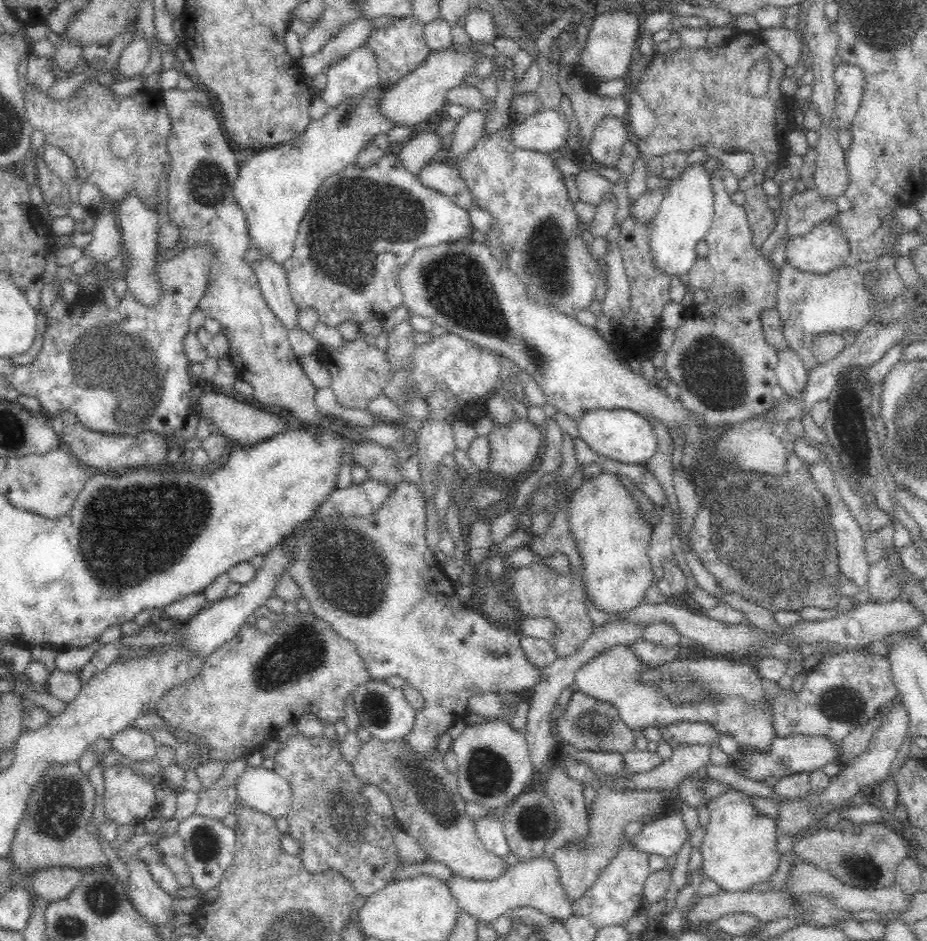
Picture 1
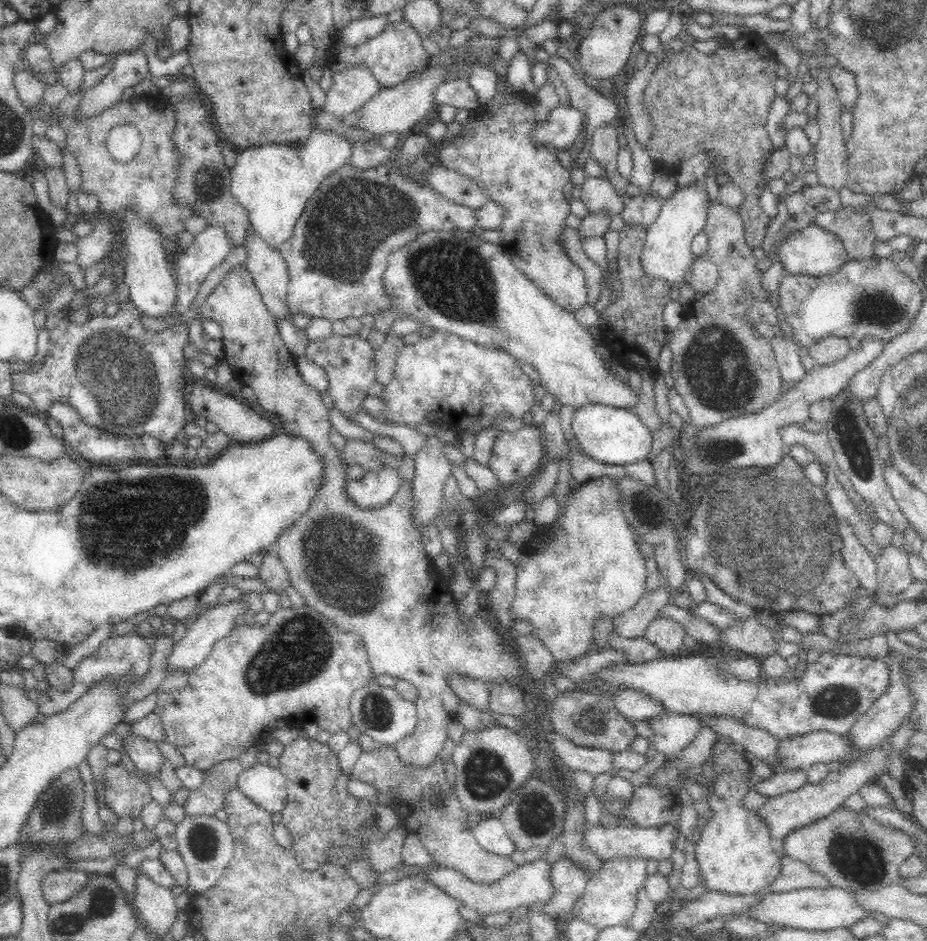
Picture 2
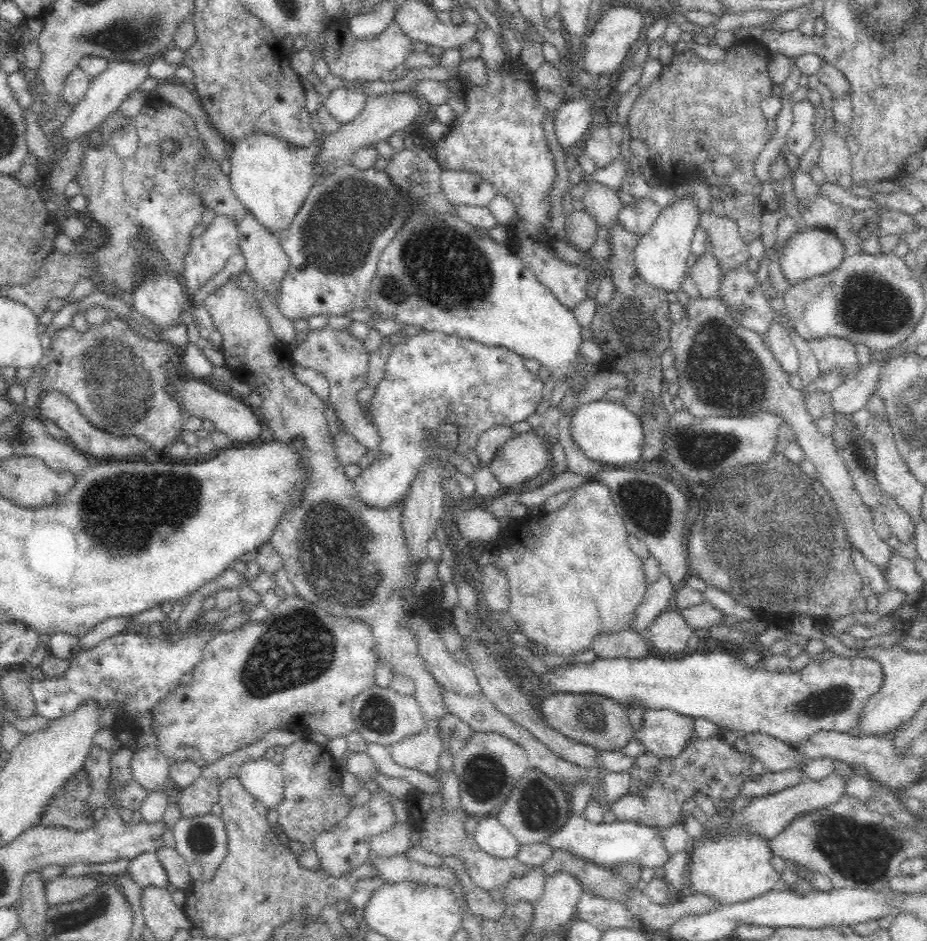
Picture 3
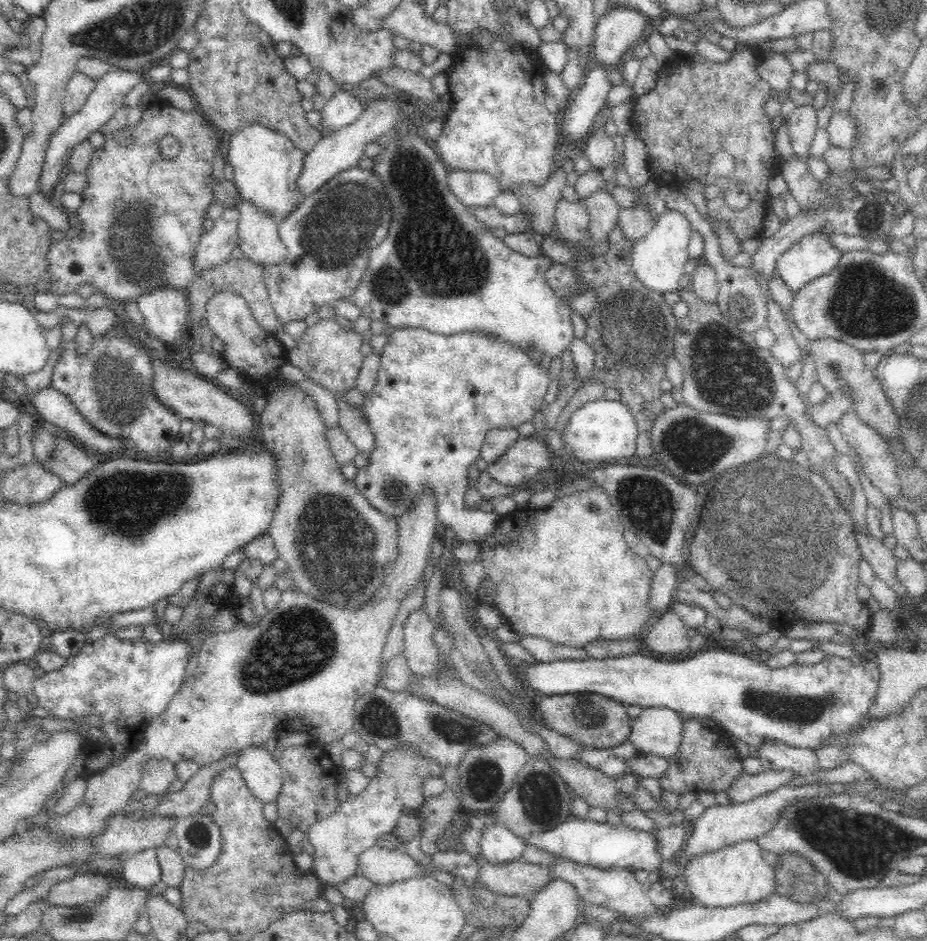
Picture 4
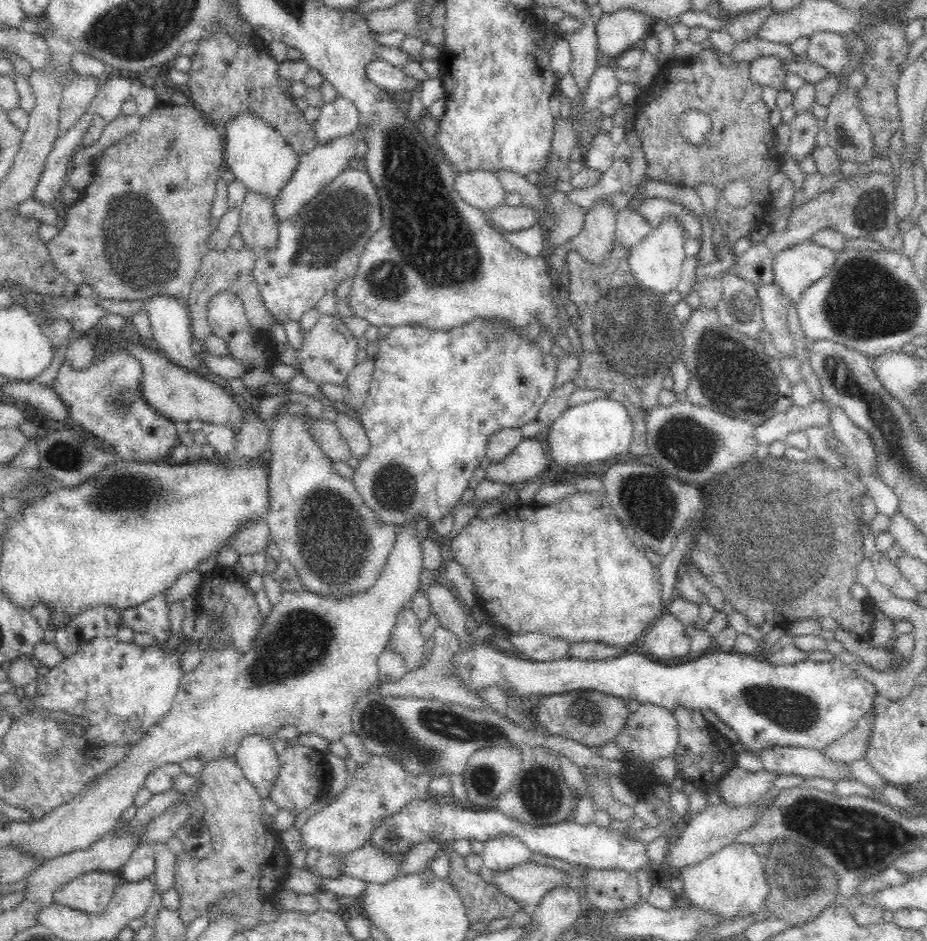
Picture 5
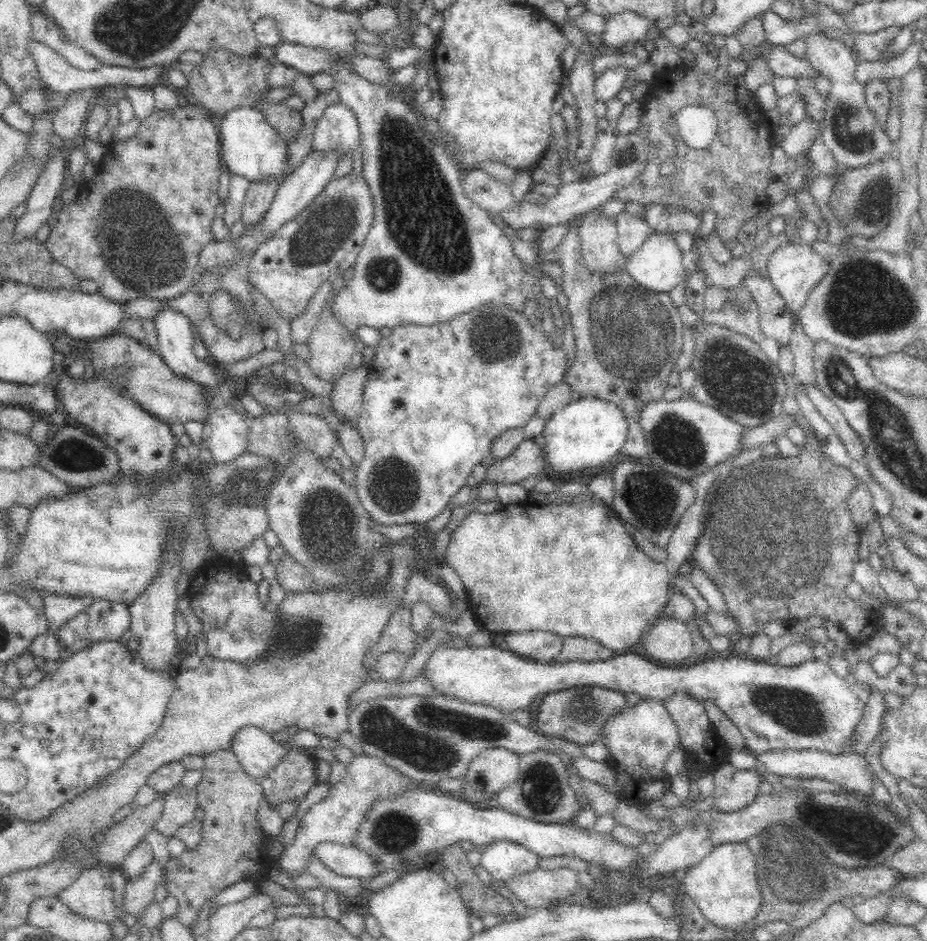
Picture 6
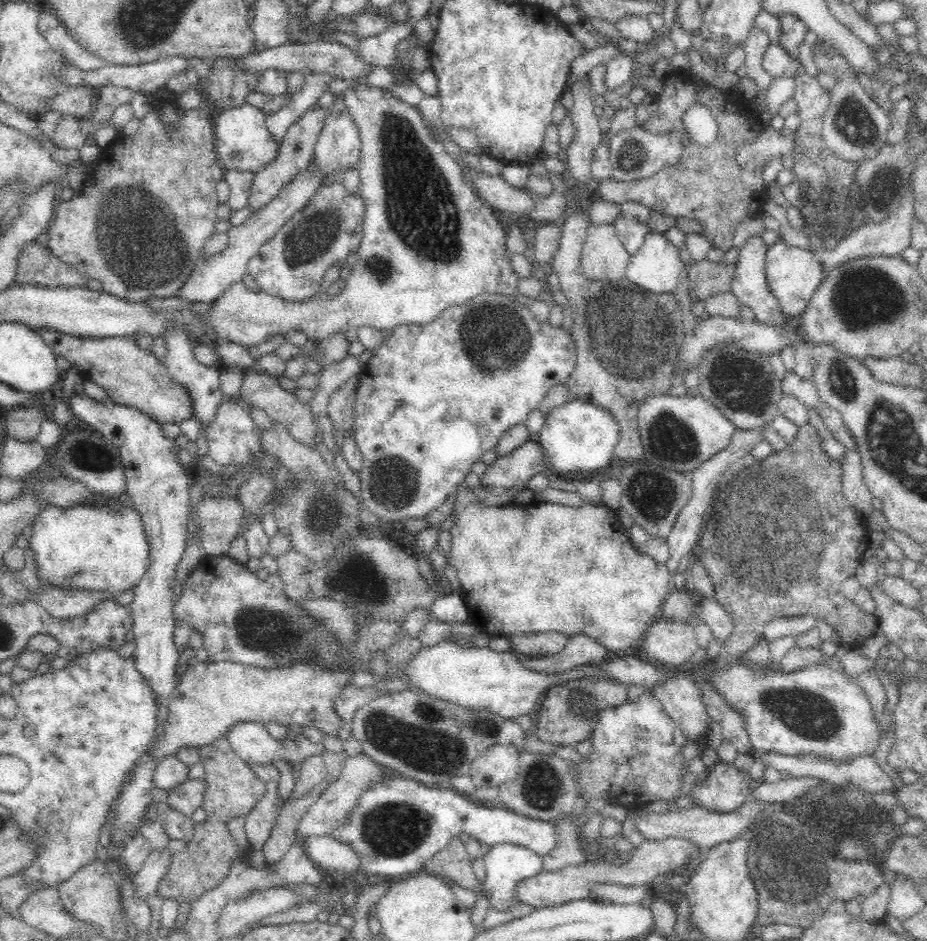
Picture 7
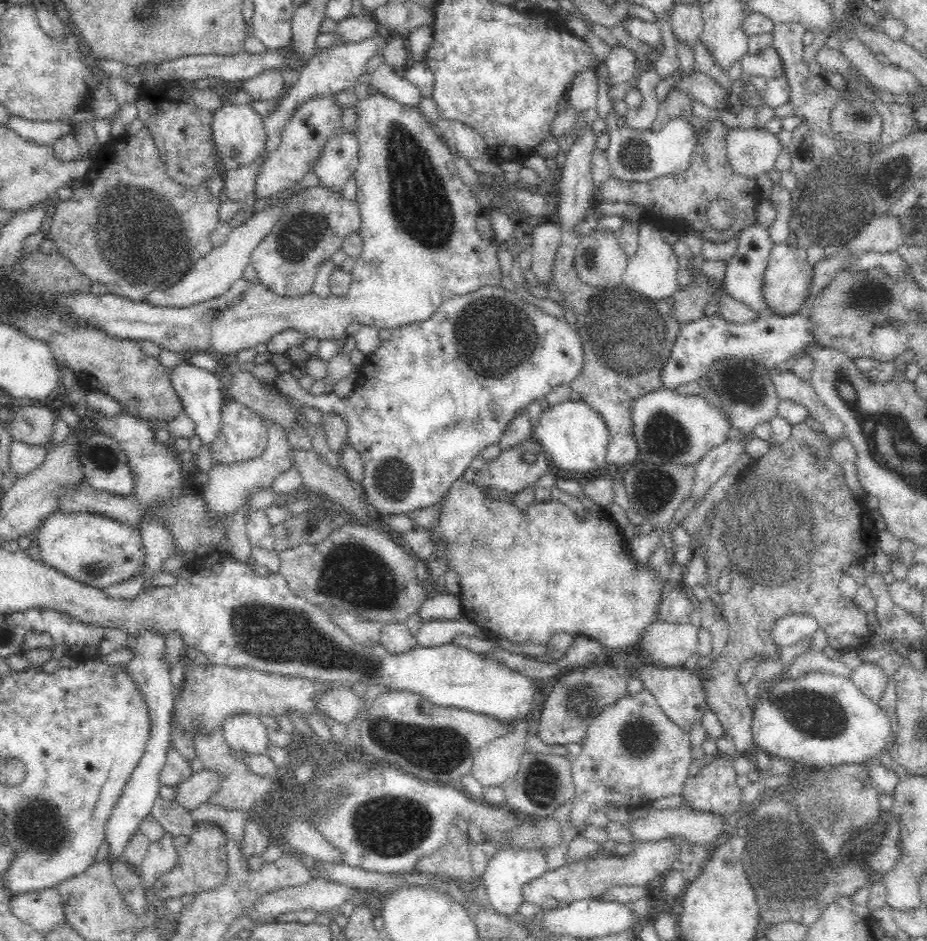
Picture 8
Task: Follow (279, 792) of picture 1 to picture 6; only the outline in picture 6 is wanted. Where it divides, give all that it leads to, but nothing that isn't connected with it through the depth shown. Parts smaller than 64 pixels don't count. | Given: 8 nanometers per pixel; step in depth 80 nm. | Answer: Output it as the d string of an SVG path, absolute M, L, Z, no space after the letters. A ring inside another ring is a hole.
M243 726L236 731L230 748L239 758L244 770L260 780L269 770L282 762L295 746L282 745L280 736L268 733L260 727Z

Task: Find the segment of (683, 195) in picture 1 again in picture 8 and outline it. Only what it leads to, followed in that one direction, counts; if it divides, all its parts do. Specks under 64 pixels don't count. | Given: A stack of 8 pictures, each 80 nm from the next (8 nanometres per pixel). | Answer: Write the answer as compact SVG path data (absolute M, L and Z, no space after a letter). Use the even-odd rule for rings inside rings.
M644 222L637 227L639 247L636 254L629 258L621 284L648 301L658 302L671 298L679 290L677 276L680 269L678 257L673 253L672 241L666 240L653 225Z

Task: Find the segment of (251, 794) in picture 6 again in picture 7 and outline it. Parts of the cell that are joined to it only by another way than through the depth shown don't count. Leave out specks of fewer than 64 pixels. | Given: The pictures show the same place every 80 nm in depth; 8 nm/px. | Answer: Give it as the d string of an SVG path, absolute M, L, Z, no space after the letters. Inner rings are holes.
M225 736L218 737L211 743L199 746L197 751L199 754L199 762L205 768L205 779L206 783L208 783L208 788L204 790L204 800L201 806L206 812L206 818L196 826L195 833L190 839L190 842L187 842L186 847L176 854L168 873L162 878L159 884L157 892L158 896L163 900L171 899L178 902L179 905L185 901L187 901L189 905L194 904L202 894L206 894L208 890L213 890L220 886L220 884L228 878L234 857L244 857L244 859L248 859L251 849L240 850L236 846L234 839L226 828L225 820L233 816L245 817L248 811L252 810L252 807L265 794L264 781L258 778L250 766L248 766L248 763L232 750Z

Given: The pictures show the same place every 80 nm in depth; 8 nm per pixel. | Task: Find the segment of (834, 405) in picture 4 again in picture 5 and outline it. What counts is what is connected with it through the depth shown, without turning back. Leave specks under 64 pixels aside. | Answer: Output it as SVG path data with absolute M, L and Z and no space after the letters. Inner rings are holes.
M812 402L808 406L790 407L784 413L774 414L774 417L756 426L754 430L754 441L758 445L775 444L785 441L790 432L796 430L806 431L808 428L824 428L830 426L831 404L824 405L824 402Z

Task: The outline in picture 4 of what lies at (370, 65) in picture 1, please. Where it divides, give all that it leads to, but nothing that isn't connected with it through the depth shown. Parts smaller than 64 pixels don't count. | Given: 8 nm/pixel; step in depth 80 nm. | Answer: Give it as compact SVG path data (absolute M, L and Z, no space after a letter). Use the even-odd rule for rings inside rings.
M339 90L321 109L320 124L322 124L323 136L327 137L328 134L335 133L344 126L350 126L358 120L362 111L361 104L353 96Z

